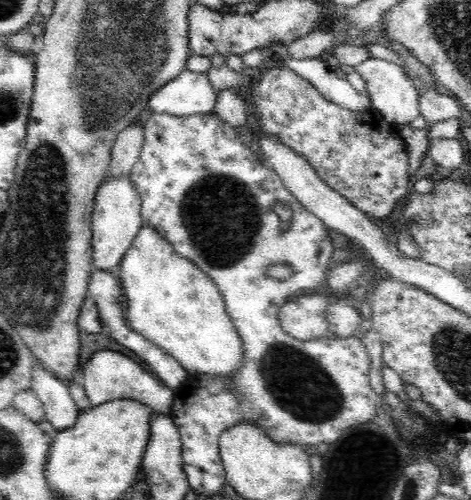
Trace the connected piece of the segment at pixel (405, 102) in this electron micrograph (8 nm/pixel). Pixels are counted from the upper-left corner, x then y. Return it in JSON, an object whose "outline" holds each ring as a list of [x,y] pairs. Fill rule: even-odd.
{"outline":[[[369,57],[367,61],[356,65],[354,71],[367,82],[367,91],[369,91],[372,107],[381,114],[384,121],[389,122],[394,127],[405,127],[415,117],[419,117],[418,89],[415,88],[413,80],[403,72],[401,65]]]}

